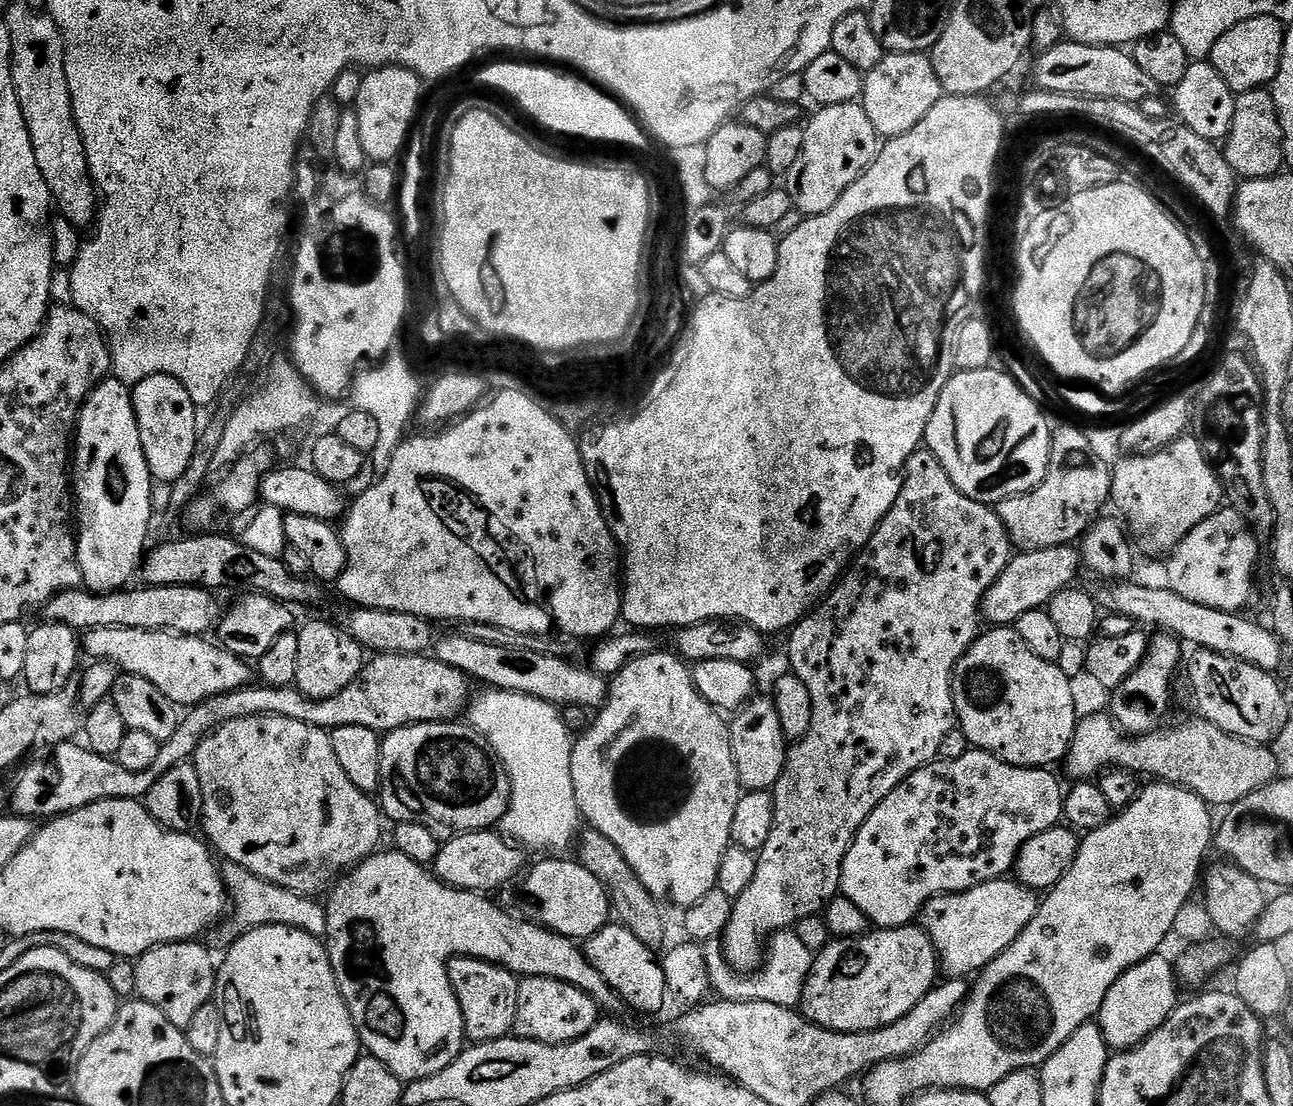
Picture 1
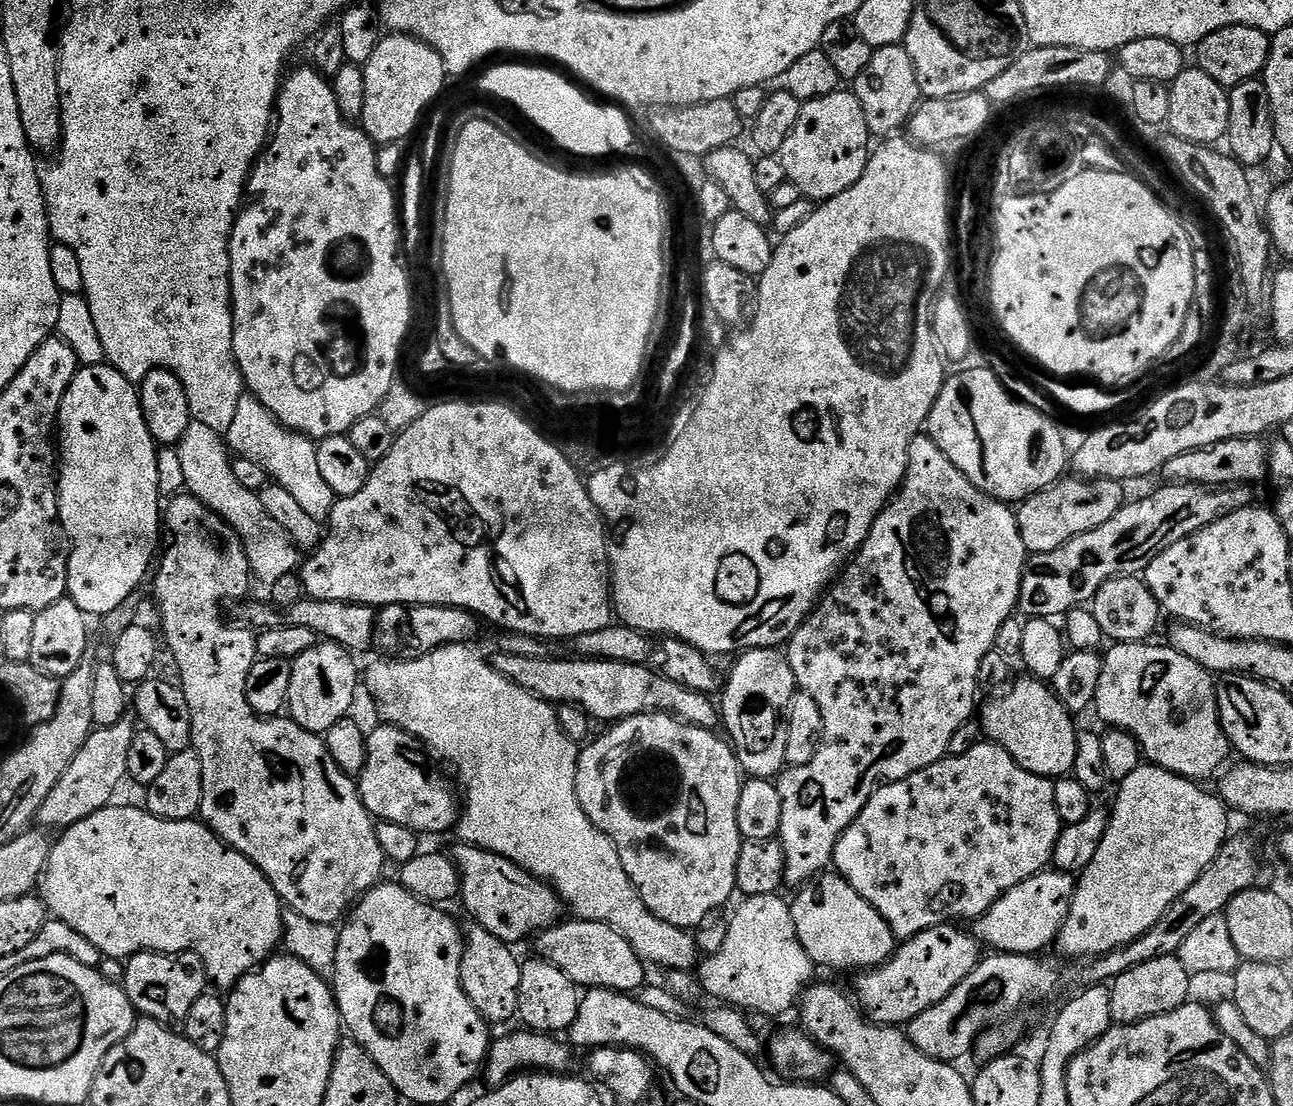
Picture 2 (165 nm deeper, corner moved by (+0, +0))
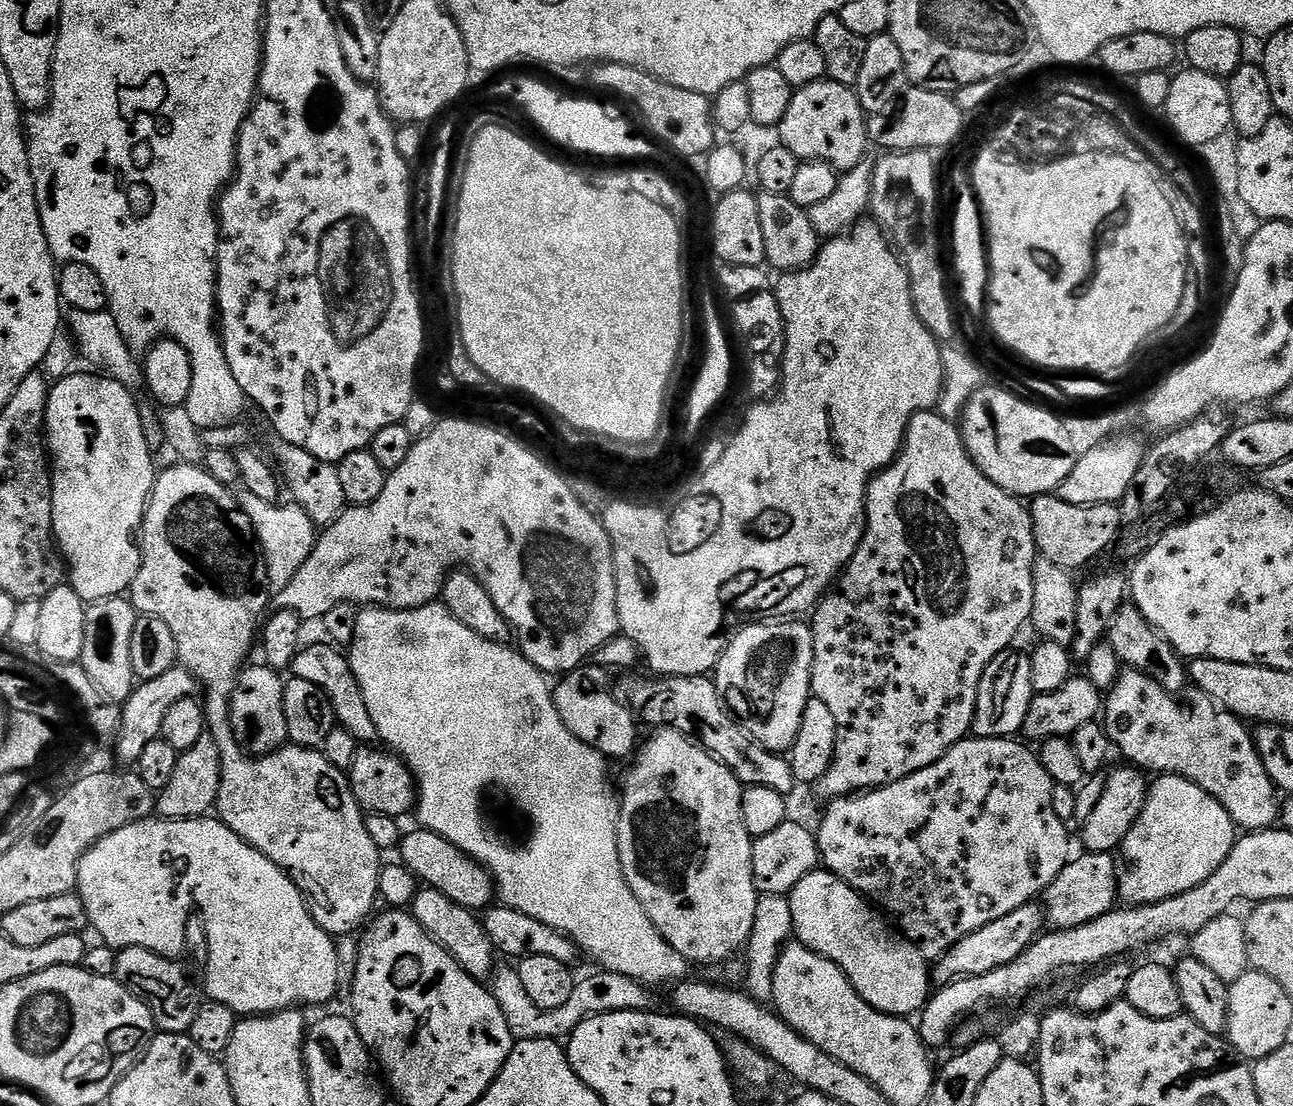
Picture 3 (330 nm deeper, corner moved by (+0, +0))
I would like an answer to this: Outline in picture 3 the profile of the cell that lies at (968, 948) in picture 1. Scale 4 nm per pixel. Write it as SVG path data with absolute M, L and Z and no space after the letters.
M1088 852L1072 860L1051 877L1048 889L1042 892L1042 916L1053 929L1077 928L1102 914L1113 911L1118 904L1118 864L1109 853Z

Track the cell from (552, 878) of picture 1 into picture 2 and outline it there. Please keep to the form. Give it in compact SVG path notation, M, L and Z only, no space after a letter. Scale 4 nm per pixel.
M460 842L457 845L456 849L451 849L450 855L456 861L456 869L460 872L459 899L464 900L465 910L476 919L473 921L479 927L485 928L499 940L513 942L512 940L520 940L523 936L535 937L545 928L552 928L555 924L561 923L565 915L564 910L566 912L566 902L548 881L539 880L537 876L510 862L510 858L505 856L488 852L484 848L475 848L473 844L467 842Z

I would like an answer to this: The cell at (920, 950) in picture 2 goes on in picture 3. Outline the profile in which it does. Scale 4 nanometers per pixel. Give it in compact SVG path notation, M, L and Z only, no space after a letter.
M1039 903L1023 904L1018 910L1006 914L1006 918L994 918L986 926L962 938L948 952L944 953L934 964L934 976L940 982L959 980L966 976L990 974L990 970L998 970L1014 958L1021 956L1027 948L1041 935L1042 908Z

